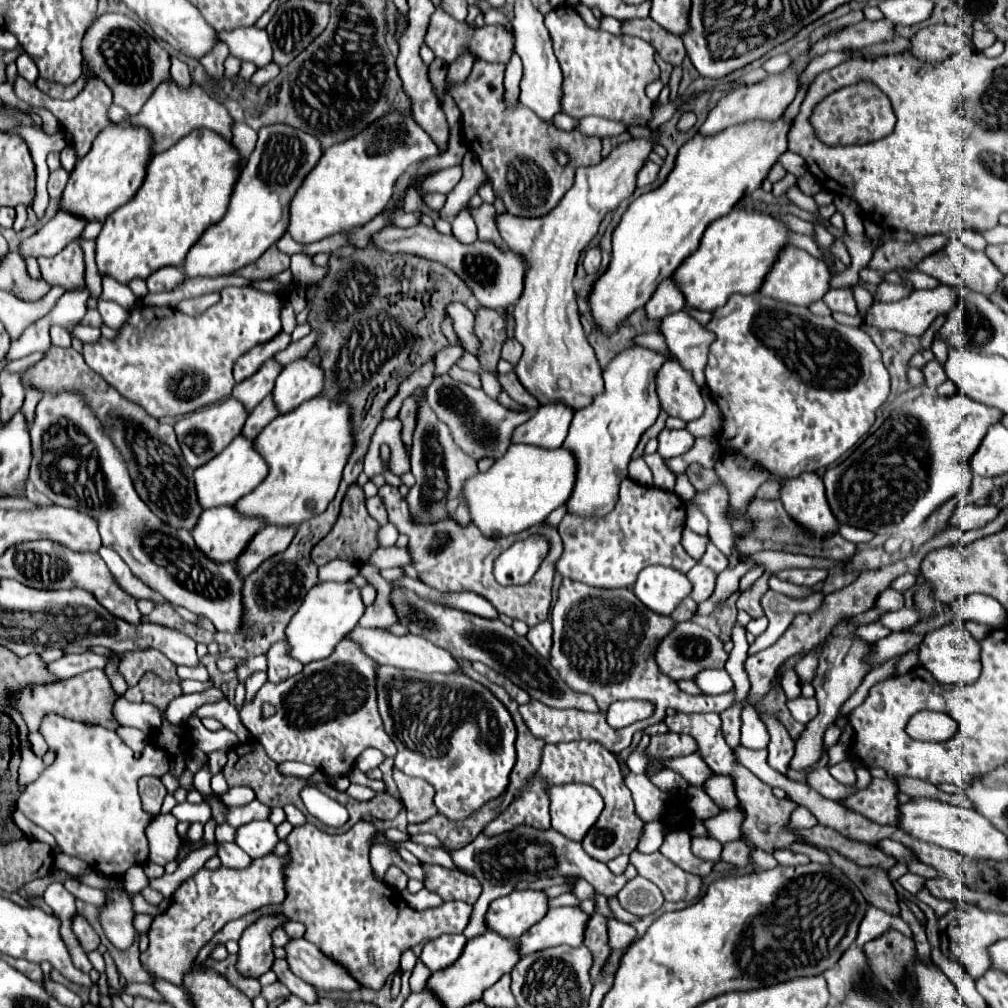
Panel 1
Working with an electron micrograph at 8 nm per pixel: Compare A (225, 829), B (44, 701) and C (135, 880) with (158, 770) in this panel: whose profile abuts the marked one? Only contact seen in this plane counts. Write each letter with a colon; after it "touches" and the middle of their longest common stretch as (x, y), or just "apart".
A: apart
B: touches (62, 718)
C: touches (130, 867)

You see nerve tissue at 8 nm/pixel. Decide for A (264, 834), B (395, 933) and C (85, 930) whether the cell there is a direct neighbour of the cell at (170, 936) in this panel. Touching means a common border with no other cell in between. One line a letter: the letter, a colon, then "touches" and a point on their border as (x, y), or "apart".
A: touches (262, 858)
B: touches (251, 912)
C: apart

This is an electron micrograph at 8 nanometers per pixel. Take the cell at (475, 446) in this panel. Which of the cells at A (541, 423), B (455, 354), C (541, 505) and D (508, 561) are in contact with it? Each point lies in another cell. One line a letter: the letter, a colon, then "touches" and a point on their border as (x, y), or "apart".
A: touches (519, 426)
B: touches (441, 374)
C: touches (505, 452)
D: apart

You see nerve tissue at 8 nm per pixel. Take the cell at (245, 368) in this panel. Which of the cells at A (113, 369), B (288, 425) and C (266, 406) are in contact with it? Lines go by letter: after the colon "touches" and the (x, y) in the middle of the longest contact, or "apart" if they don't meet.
A: touches (248, 351)
B: apart
C: apart

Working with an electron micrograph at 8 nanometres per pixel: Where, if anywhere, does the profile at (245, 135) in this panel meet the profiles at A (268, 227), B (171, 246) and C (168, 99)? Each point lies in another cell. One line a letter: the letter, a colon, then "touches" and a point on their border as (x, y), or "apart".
A: touches (252, 149)
B: touches (239, 152)
C: touches (231, 130)

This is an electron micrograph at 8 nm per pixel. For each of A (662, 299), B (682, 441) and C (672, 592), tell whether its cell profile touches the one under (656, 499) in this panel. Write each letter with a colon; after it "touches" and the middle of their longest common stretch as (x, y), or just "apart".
A: apart
B: apart
C: touches (659, 565)

